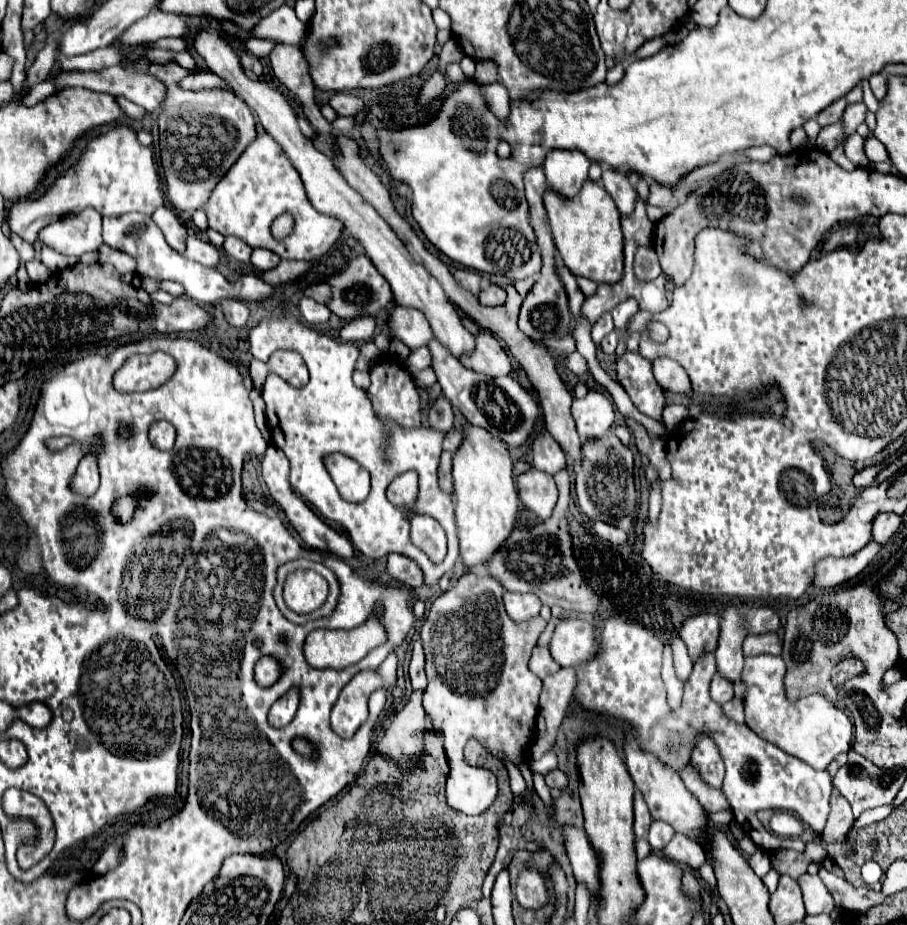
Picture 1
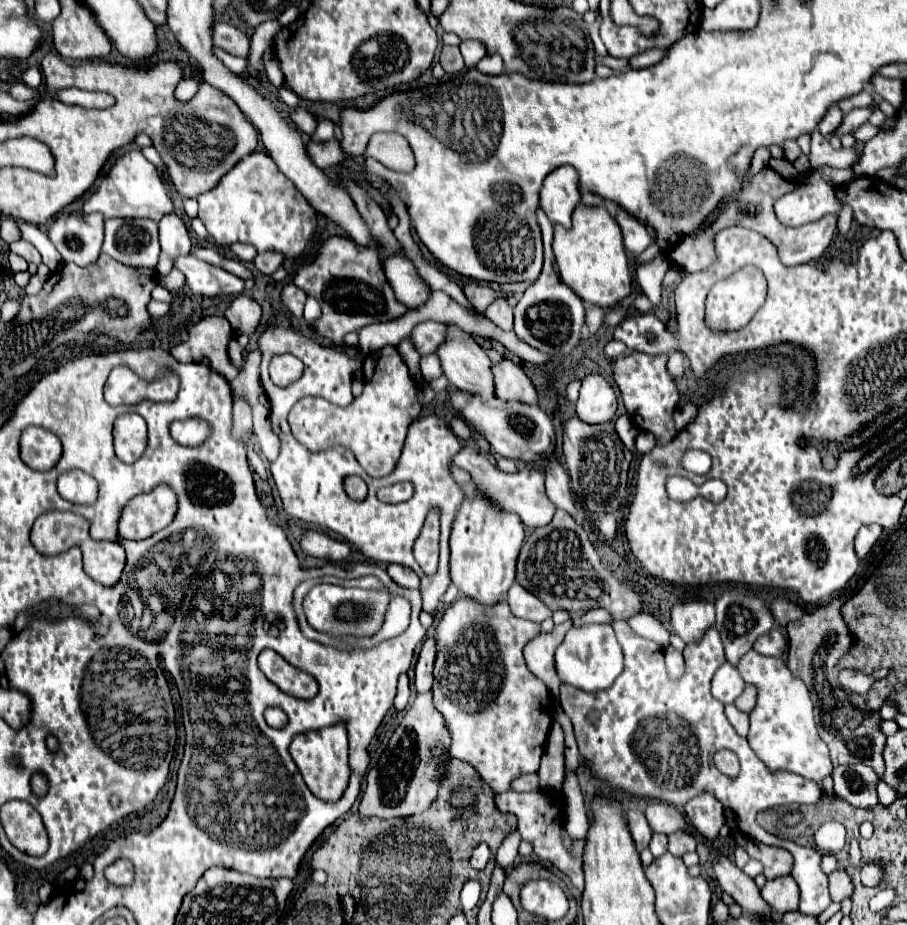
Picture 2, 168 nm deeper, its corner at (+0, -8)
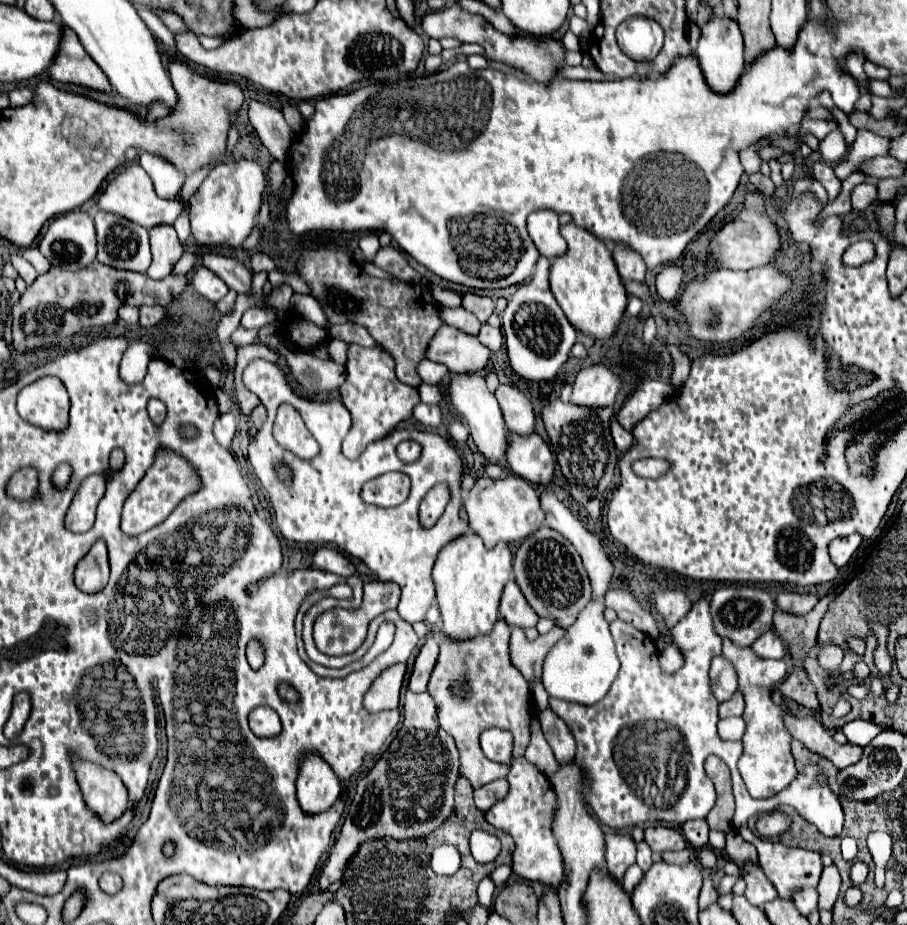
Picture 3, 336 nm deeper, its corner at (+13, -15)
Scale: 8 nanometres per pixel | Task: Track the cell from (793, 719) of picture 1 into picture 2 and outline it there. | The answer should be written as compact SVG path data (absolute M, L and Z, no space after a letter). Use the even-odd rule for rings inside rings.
M755 651L743 655L743 661L737 665L745 683L757 687L757 707L749 713L751 729L747 741L755 755L771 769L787 769L799 773L815 783L821 783L825 775L831 773L831 757L827 743L819 737L813 705L807 687L797 677L791 677L783 659L763 657Z

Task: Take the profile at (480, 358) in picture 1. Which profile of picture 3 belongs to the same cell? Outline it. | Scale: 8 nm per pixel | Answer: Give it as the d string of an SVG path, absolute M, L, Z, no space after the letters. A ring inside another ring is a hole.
M500 384L496 390L498 404L502 408L502 416L510 432L518 436L528 436L534 432L534 410L530 400L514 386Z

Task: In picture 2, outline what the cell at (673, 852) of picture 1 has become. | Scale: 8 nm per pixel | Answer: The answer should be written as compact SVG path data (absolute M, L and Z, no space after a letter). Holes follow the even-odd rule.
M673 833L669 835L669 853L675 857L683 857L685 853L695 851L695 839L687 833Z

